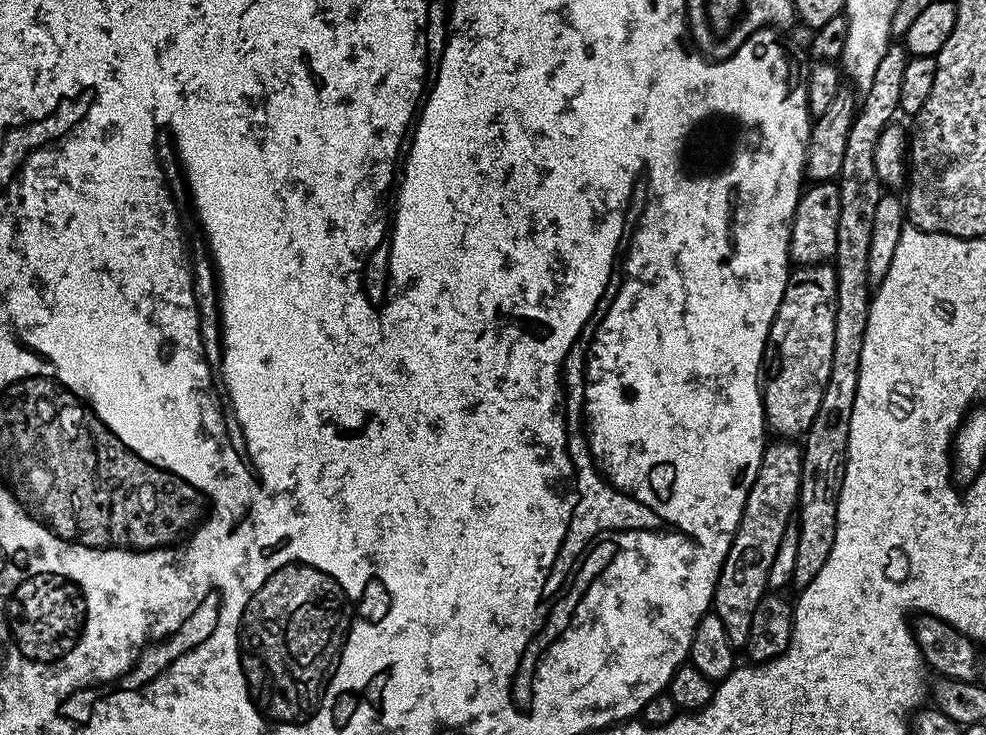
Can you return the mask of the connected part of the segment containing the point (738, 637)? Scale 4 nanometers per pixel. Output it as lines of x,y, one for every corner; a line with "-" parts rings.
776,438
765,447
758,474
748,491
746,506
738,522
738,530
732,539
724,564
720,567
716,589
712,595
712,608
722,618
726,634
733,648
740,650
750,638
750,622
754,618
754,606
769,591
768,575
774,554
781,545
785,533
800,502
800,479
804,453
799,443
788,438

